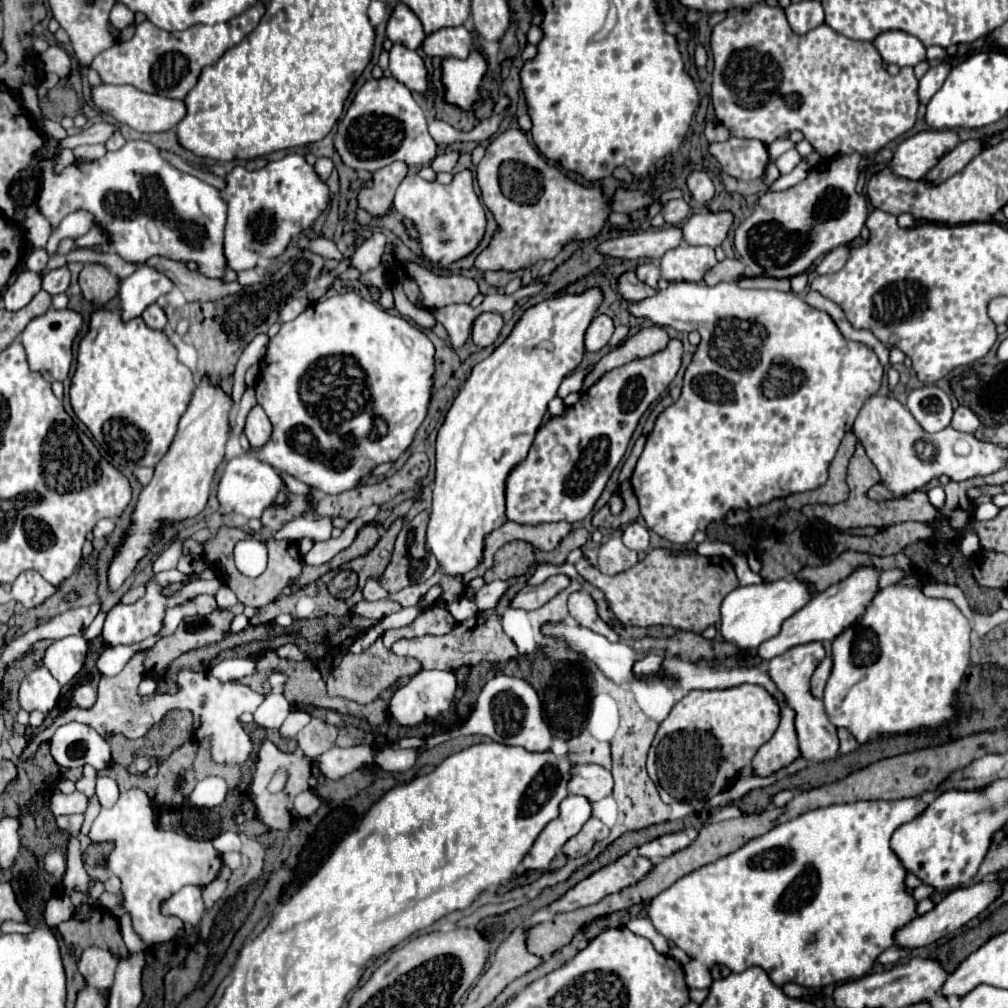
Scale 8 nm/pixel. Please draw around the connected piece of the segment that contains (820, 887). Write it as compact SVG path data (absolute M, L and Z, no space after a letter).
M899 799L899 801L857 801L857 803L849 803L849 805L829 805L829 807L823 807L823 809L807 811L805 815L799 815L799 817L787 821L787 823L781 823L781 825L773 827L769 833L751 839L747 845L743 845L735 853L731 853L727 857L721 857L715 863L703 865L701 869L685 875L675 885L665 889L661 895L657 895L649 903L651 905L651 921L655 925L655 929L665 939L673 941L679 949L683 949L689 955L689 963L685 965L687 985L691 989L709 989L709 983L713 981L711 975L709 975L709 969L713 965L725 965L733 973L741 973L741 971L757 965L757 967L767 971L767 975L771 977L771 981L775 985L797 983L797 985L807 987L807 989L821 989L821 987L827 987L827 985L841 985L849 979L853 981L853 979L859 979L859 977L867 975L875 967L877 957L889 945L895 945L893 935L901 927L905 927L905 923L911 923L913 919L919 917L917 901L913 899L913 895L907 893L907 887L905 887L907 871L905 871L905 867L901 867L901 859L897 859L897 855L893 855L893 849L889 847L889 839L891 839L891 835L897 827L913 821L917 815L921 815L921 811L925 811L925 807L927 807L927 803L921 801L921 799Z

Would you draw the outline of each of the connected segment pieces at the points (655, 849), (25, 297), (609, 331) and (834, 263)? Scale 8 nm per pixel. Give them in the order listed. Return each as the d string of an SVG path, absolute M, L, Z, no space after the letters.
M679 831L679 833L657 837L645 845L641 845L641 855L651 861L661 861L661 859L689 847L689 843L691 843L691 839L683 831Z
M23 269L15 283L7 287L5 295L3 295L3 303L7 311L19 311L21 307L25 307L37 293L41 291L41 275L29 269Z
M597 315L591 321L591 325L589 325L587 333L585 333L585 349L587 351L603 349L609 343L611 335L613 335L613 321L611 321L611 317Z
M847 245L835 247L833 251L829 251L829 253L821 259L821 263L815 267L815 271L817 271L819 275L823 275L823 273L837 273L837 271L847 263L847 259L849 259L849 247L847 247Z

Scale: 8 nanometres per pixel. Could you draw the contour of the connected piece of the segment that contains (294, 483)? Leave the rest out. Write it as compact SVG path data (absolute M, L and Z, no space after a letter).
M281 475L283 477L283 481L285 481L285 485L287 485L287 489L293 493L293 495L301 495L301 497L311 497L311 489L305 485L305 483L301 483L301 481L297 481L295 477L291 477L291 475Z

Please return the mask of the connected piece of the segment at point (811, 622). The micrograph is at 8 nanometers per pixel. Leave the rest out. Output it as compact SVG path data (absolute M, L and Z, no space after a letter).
M861 567L861 569L853 571L853 575L849 575L849 579L843 579L841 583L835 583L827 591L815 595L805 607L801 607L797 613L793 613L789 619L785 619L779 635L775 635L773 639L761 643L761 647L747 651L747 653L757 655L763 661L769 661L795 645L803 645L803 643L811 643L811 641L833 641L841 631L845 631L849 625L853 625L865 613L865 607L871 603L871 599L879 591L877 579L879 579L879 571L873 567Z

